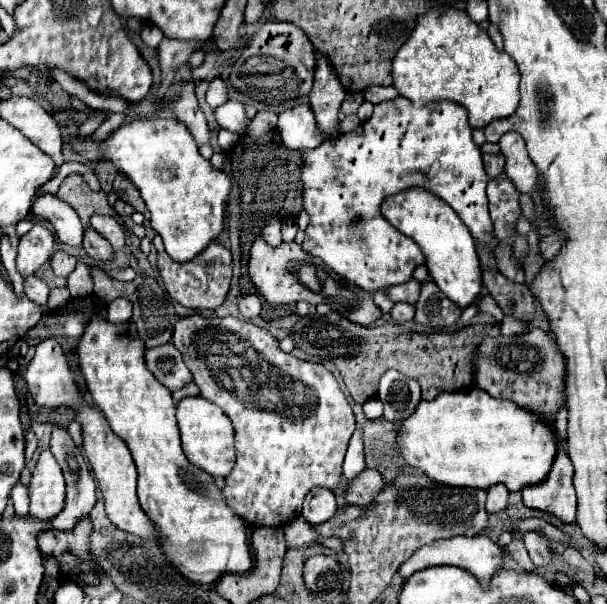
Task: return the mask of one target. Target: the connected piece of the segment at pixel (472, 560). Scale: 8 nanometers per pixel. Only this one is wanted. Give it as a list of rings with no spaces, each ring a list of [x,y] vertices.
[[[455,536],[455,538],[445,538],[445,540],[435,540],[433,544],[417,550],[405,564],[401,564],[401,574],[407,580],[409,574],[423,570],[423,568],[431,568],[431,566],[457,566],[463,570],[469,570],[477,582],[481,586],[489,586],[493,576],[503,570],[503,552],[501,548],[487,536]]]

